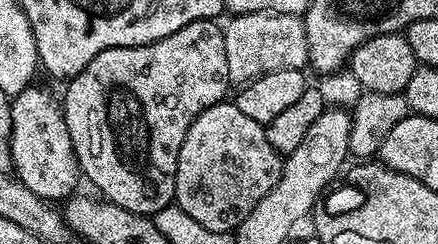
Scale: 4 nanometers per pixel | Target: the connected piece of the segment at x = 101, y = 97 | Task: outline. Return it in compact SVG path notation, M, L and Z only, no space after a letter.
M195 20L152 44L102 50L65 88L62 111L83 179L89 180L107 203L152 218L173 203L178 150L182 150L186 130L202 110L221 103L230 91L224 29L216 20Z

